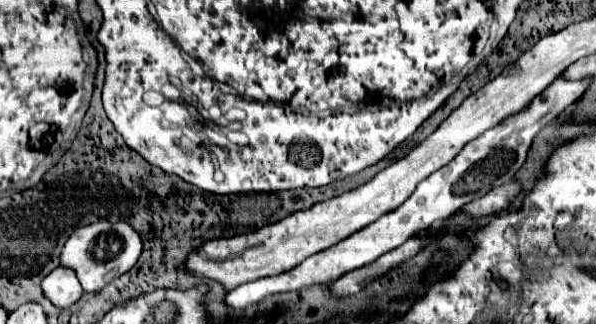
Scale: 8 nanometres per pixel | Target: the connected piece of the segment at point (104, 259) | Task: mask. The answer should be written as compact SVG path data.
M98 221L92 225L78 227L66 241L62 255L60 255L60 267L72 269L82 285L84 293L96 293L102 287L106 287L116 277L124 275L134 267L142 253L142 239L140 235L124 221L108 223Z

